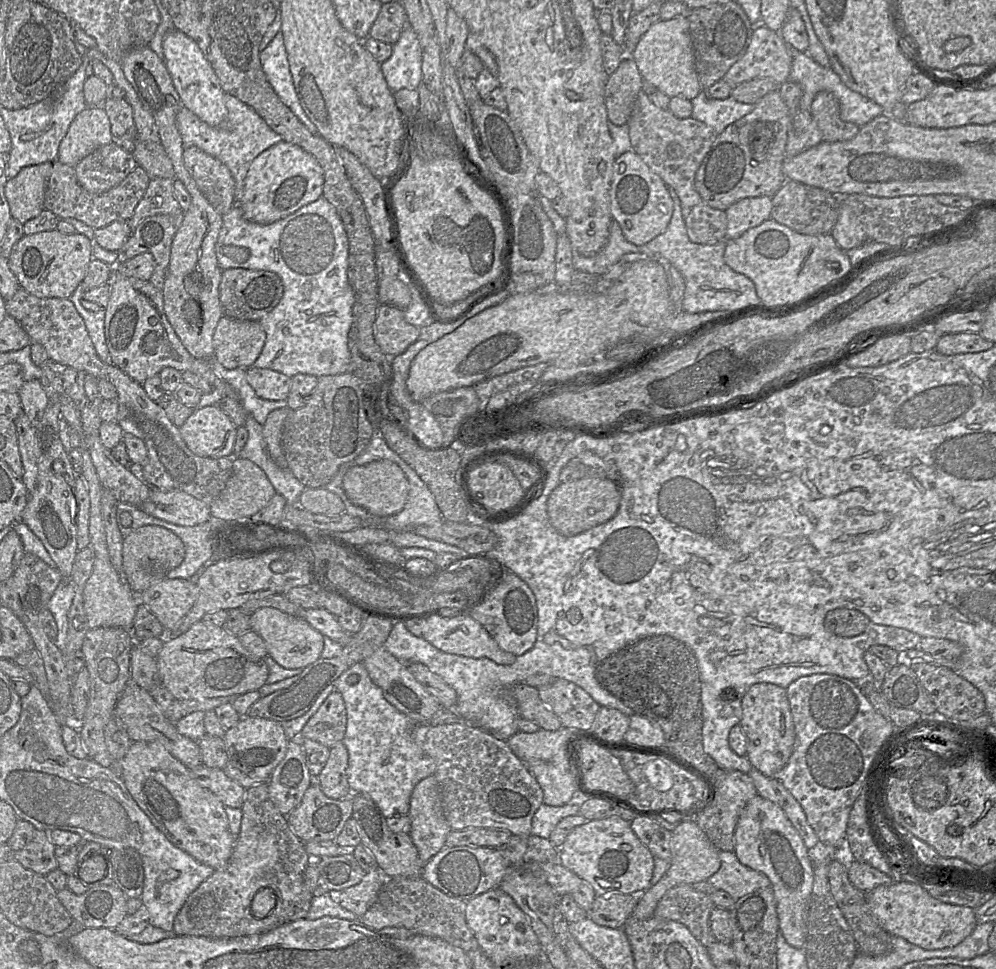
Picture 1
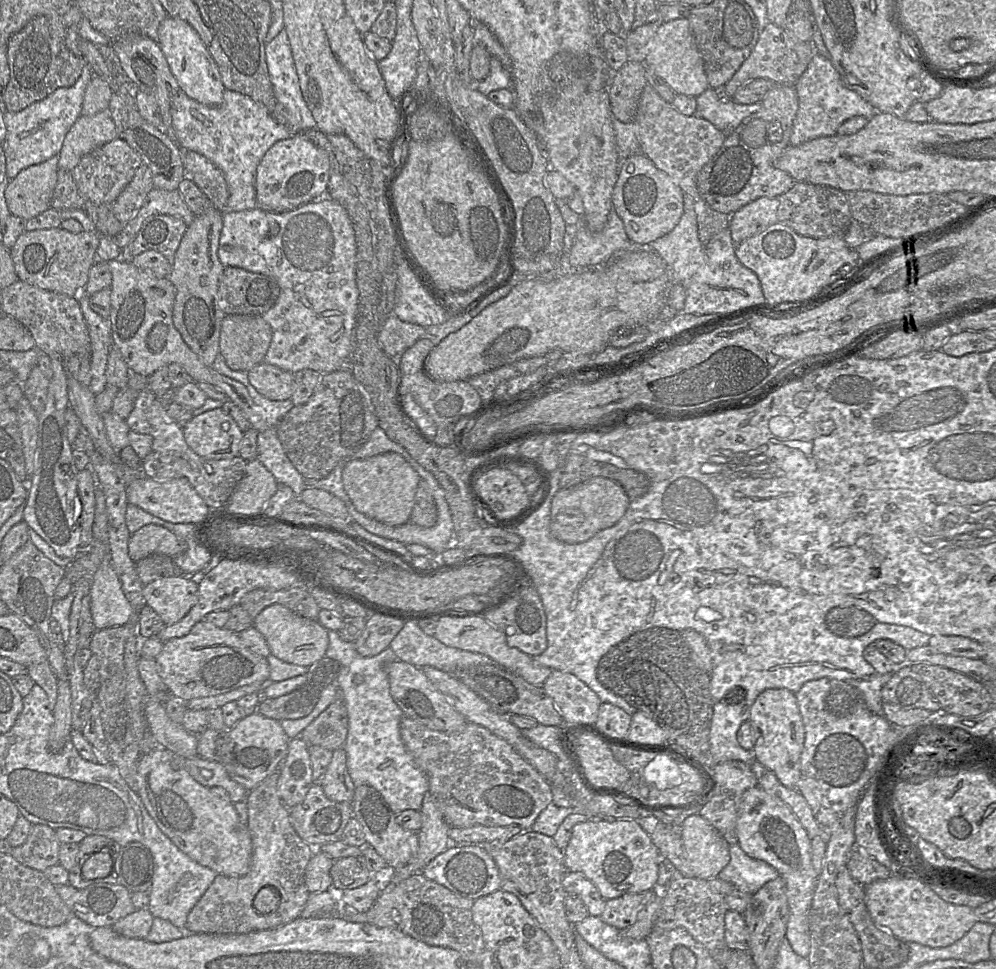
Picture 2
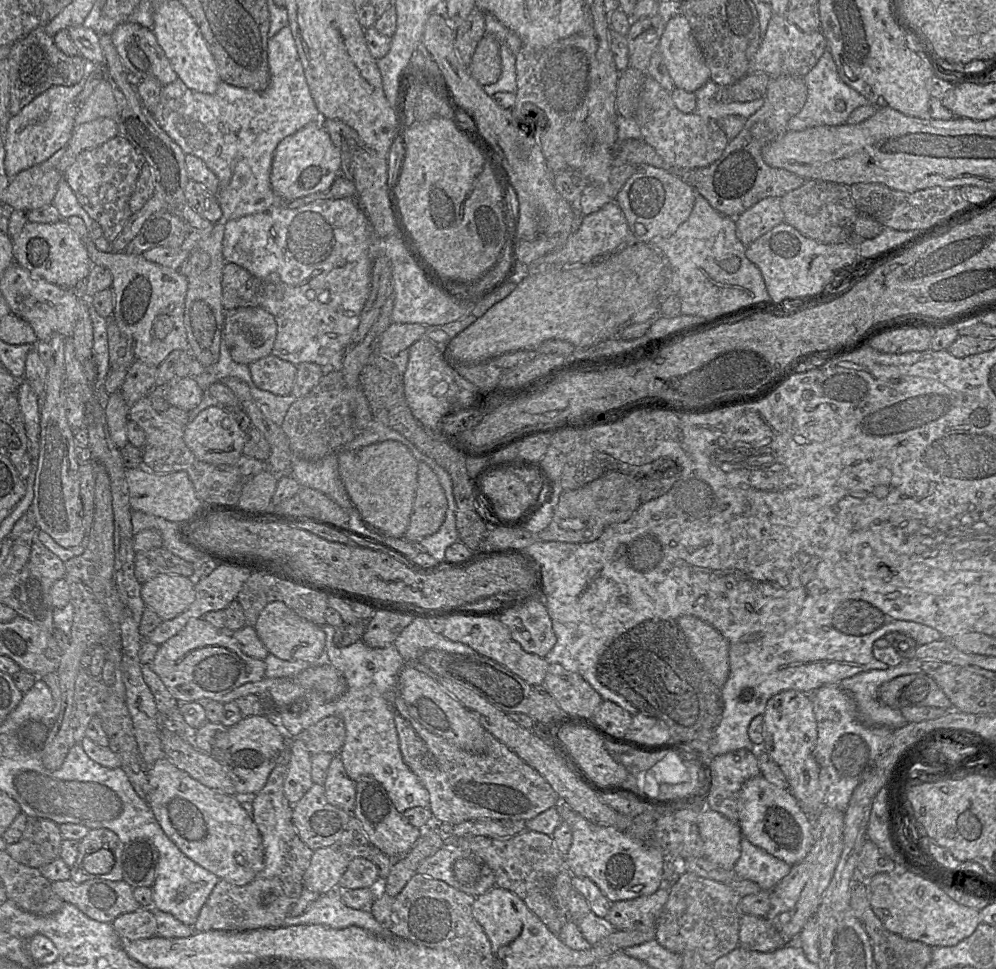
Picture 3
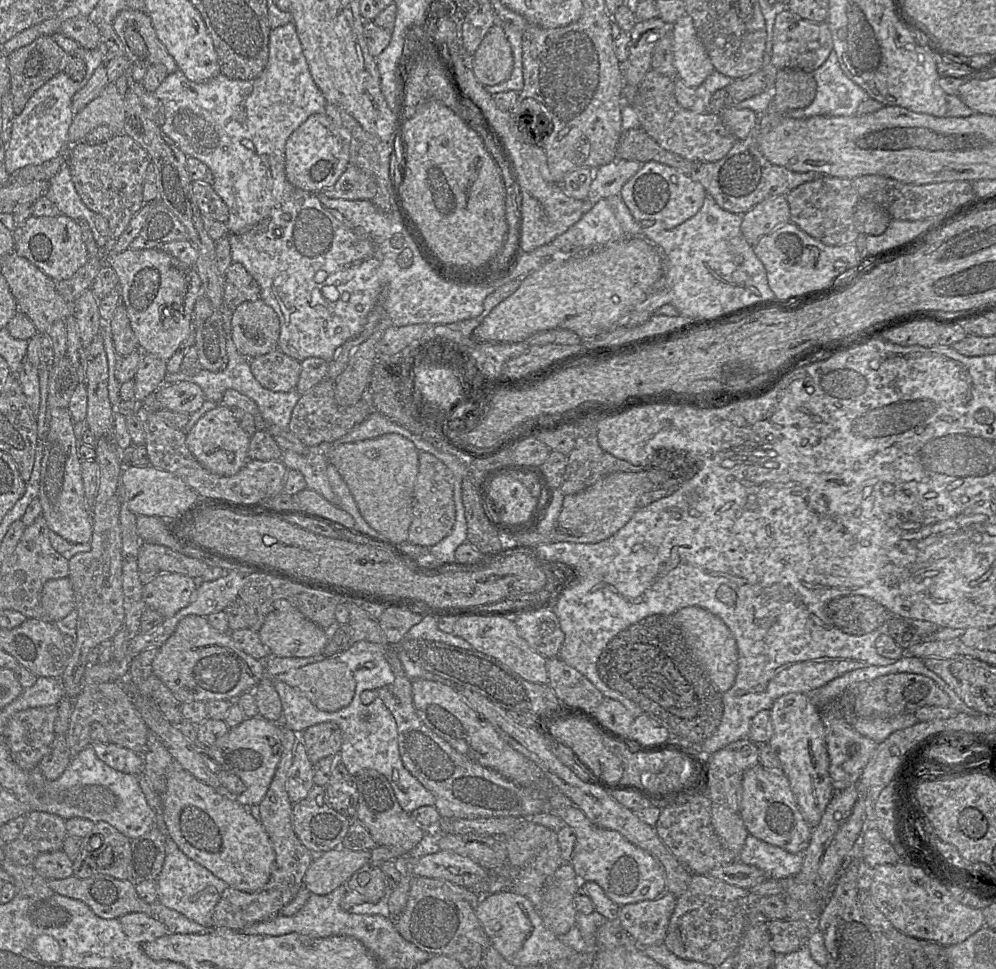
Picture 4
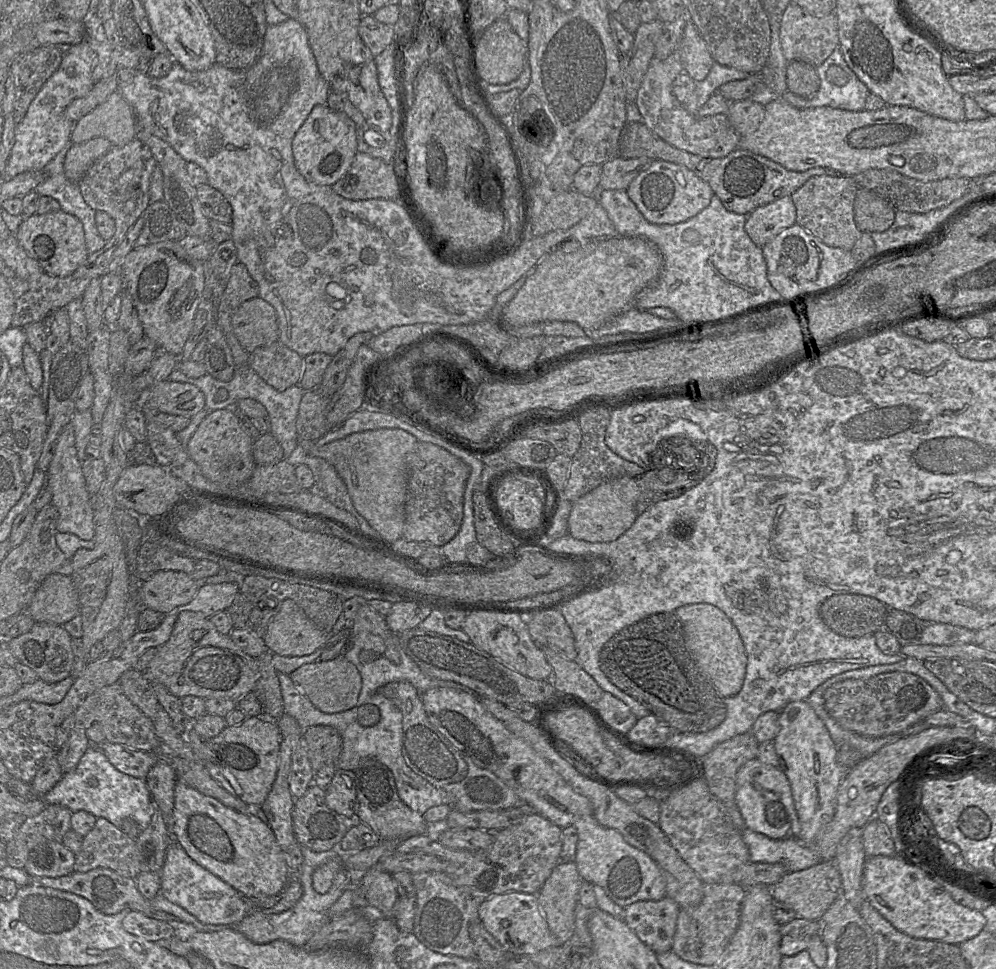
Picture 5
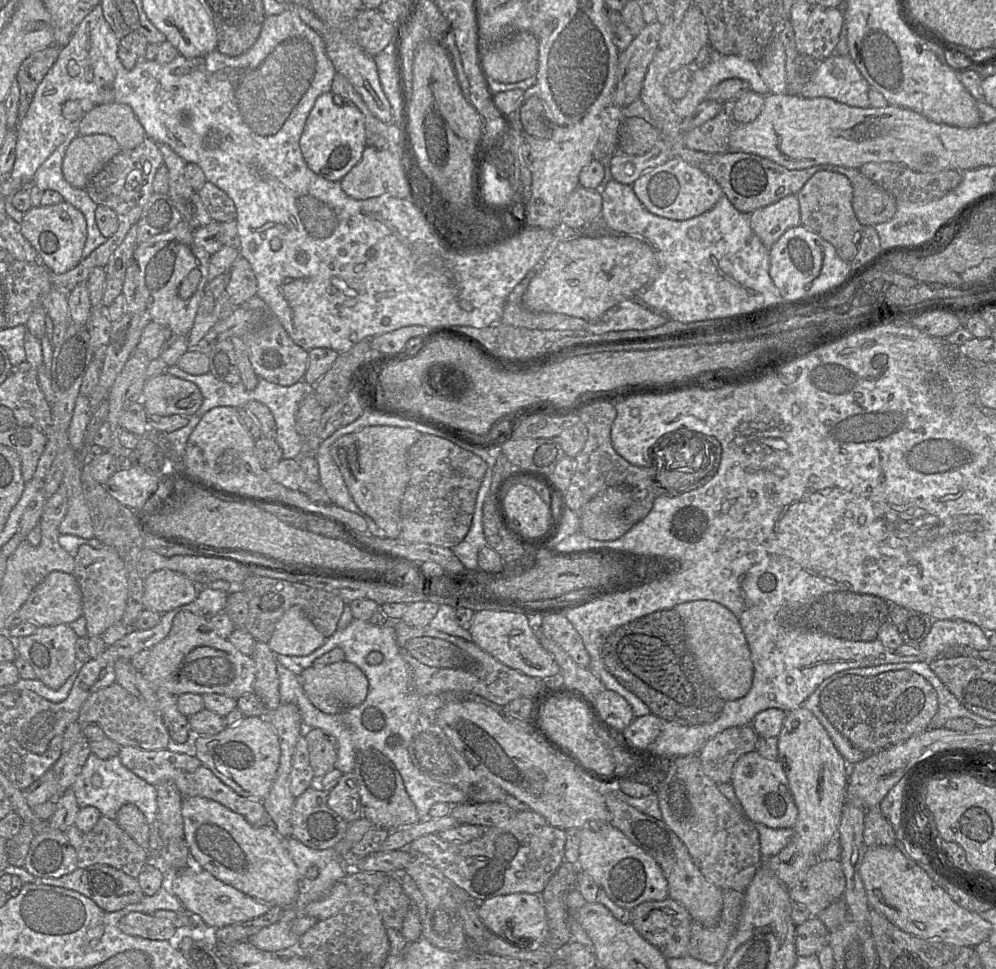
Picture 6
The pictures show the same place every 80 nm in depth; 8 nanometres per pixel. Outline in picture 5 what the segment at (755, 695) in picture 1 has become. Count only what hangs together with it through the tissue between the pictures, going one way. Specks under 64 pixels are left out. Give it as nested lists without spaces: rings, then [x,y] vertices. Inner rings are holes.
[[[806,700],[790,702],[779,712],[778,732],[773,743],[779,769],[790,783],[800,824],[798,840],[811,844],[835,812],[837,791],[847,770],[838,764],[836,745],[824,723]]]

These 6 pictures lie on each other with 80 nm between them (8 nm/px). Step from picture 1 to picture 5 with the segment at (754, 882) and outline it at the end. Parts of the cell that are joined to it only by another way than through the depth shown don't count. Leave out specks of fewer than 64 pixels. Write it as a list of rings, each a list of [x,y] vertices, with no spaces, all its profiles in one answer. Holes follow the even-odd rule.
[[[748,828],[741,832],[752,863],[781,863],[787,873],[808,869],[822,860],[811,844],[798,839],[771,839]]]

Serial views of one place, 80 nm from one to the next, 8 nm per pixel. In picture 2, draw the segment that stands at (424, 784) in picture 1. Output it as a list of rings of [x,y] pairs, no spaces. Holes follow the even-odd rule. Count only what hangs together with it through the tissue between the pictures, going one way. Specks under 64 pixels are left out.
[[[425,794],[420,810],[422,826],[418,831],[418,852],[409,864],[390,872],[390,883],[399,883],[423,868],[451,844],[448,831],[450,826],[436,806],[431,794]]]

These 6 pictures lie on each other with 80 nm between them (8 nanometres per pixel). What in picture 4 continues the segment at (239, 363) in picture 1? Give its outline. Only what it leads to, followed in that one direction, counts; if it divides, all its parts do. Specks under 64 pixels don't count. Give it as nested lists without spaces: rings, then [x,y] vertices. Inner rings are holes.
[[[260,298],[232,310],[232,340],[237,351],[249,360],[278,346],[280,321],[272,307]]]

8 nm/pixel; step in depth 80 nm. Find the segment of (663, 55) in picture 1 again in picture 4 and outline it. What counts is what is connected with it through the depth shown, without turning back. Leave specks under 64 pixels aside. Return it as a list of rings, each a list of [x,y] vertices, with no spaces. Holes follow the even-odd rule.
[[[682,16],[670,26],[670,32],[673,36],[676,78],[680,78],[686,86],[696,89],[714,71],[714,67],[692,18]]]

